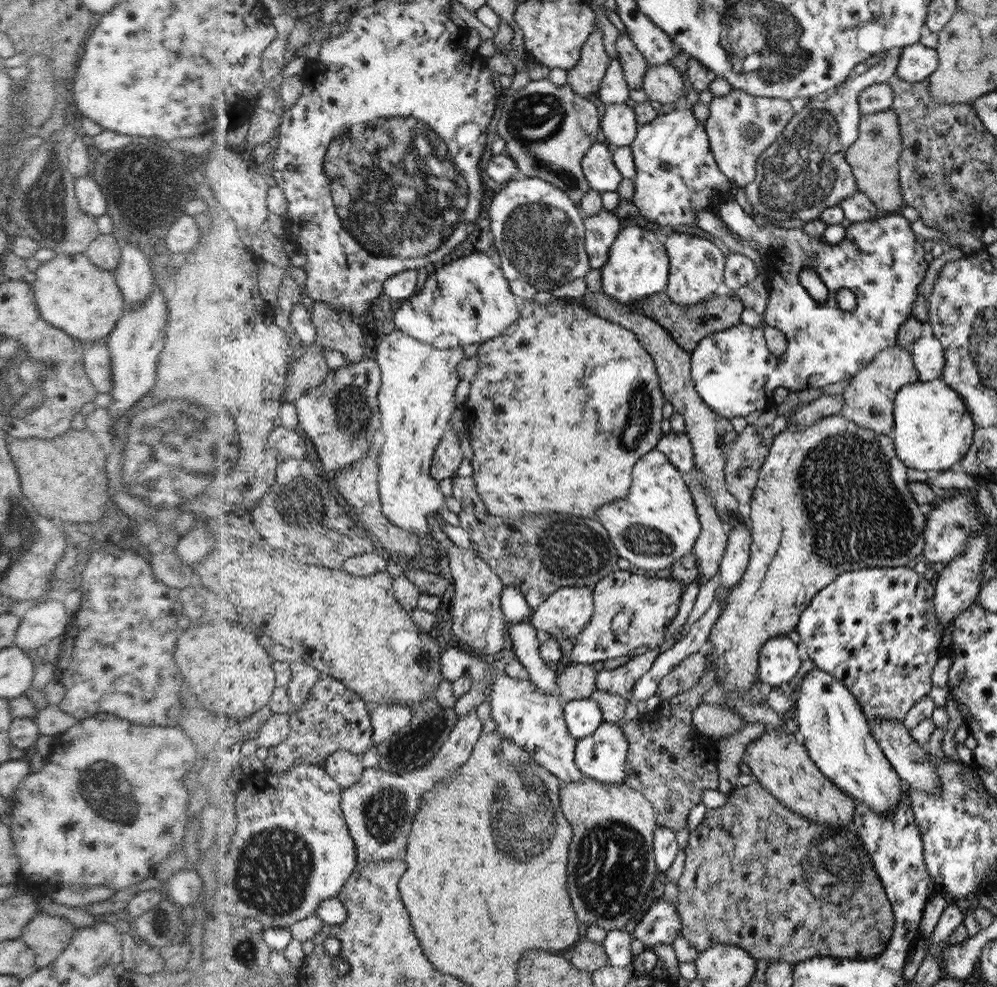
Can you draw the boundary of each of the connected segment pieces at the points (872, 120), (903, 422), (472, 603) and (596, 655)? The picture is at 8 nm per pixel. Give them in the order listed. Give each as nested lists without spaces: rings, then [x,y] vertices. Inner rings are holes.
[[[892,108],[859,118],[859,138],[847,150],[846,157],[854,170],[857,188],[866,191],[877,210],[890,212],[897,210],[898,206],[904,207],[899,174],[899,160],[902,152],[903,136],[899,116]]]
[[[941,378],[931,381],[916,381],[912,384],[904,385],[903,389],[896,394],[895,397],[895,424],[892,434],[892,440],[895,442],[895,450],[899,453],[899,457],[903,459],[904,463],[910,468],[916,468],[918,470],[948,470],[956,464],[956,462],[962,462],[964,455],[968,453],[968,449],[972,448],[972,441],[975,440],[975,420],[972,418],[970,412],[967,410],[966,404],[960,399],[958,392],[951,390],[950,386],[944,382]]]
[[[453,545],[448,549],[456,589],[452,611],[453,634],[462,642],[466,642],[478,654],[491,659],[494,655],[500,655],[504,648],[509,625],[500,609],[500,596],[504,590],[504,584],[492,567],[486,564],[480,556],[474,556],[470,550]]]
[[[622,569],[600,579],[592,590],[594,616],[575,637],[569,657],[574,664],[592,665],[593,662],[620,658],[640,646],[646,646],[647,650],[660,647],[666,628],[678,614],[683,594],[682,583],[676,579],[640,575]]]

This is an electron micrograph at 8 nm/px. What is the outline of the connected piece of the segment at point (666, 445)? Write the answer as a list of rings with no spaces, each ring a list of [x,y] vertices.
[[[671,431],[659,442],[659,450],[668,456],[668,460],[686,474],[695,466],[695,452],[685,432]]]

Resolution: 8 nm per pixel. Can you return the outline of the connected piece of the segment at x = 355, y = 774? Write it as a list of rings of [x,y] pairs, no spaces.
[[[339,751],[327,761],[325,770],[347,789],[362,781],[366,768],[362,755]]]

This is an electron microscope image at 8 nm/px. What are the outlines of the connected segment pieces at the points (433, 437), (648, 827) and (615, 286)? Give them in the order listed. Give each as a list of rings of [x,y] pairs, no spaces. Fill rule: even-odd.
[[[396,329],[389,331],[377,349],[377,360],[383,367],[383,386],[379,395],[383,411],[382,430],[385,436],[379,461],[383,510],[396,526],[410,530],[420,538],[434,532],[433,524],[430,524],[430,514],[437,517],[437,513],[446,506],[447,497],[442,492],[440,480],[432,477],[432,462],[442,438],[451,429],[454,414],[460,409],[456,406],[455,398],[461,380],[460,363],[464,358],[464,348],[436,348]]]
[[[585,775],[578,782],[563,783],[560,796],[561,810],[574,830],[568,858],[568,886],[577,919],[607,932],[622,930],[644,904],[656,876],[655,852],[652,852],[652,834],[658,825],[655,810],[642,791],[626,784],[596,781]]]
[[[637,225],[624,226],[615,238],[609,258],[601,269],[601,289],[621,303],[632,304],[648,296],[665,293],[671,275],[670,255],[663,237]]]

